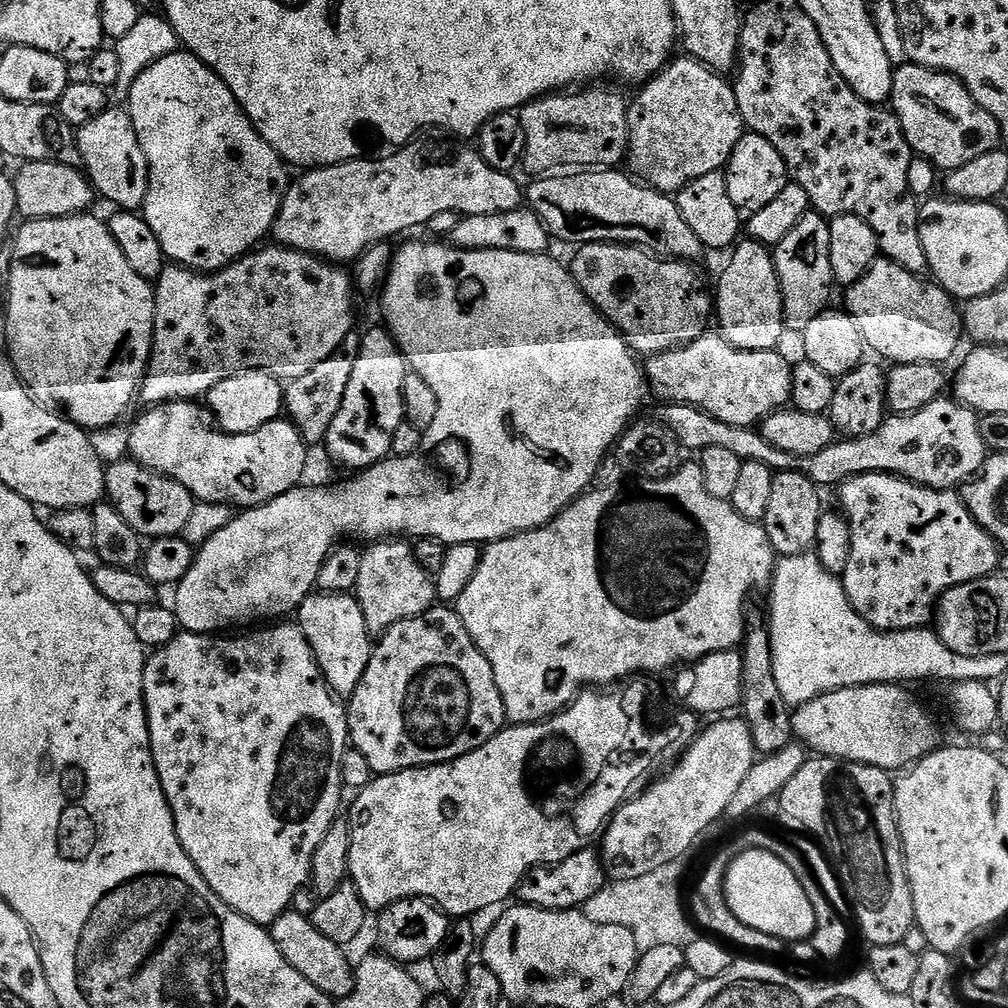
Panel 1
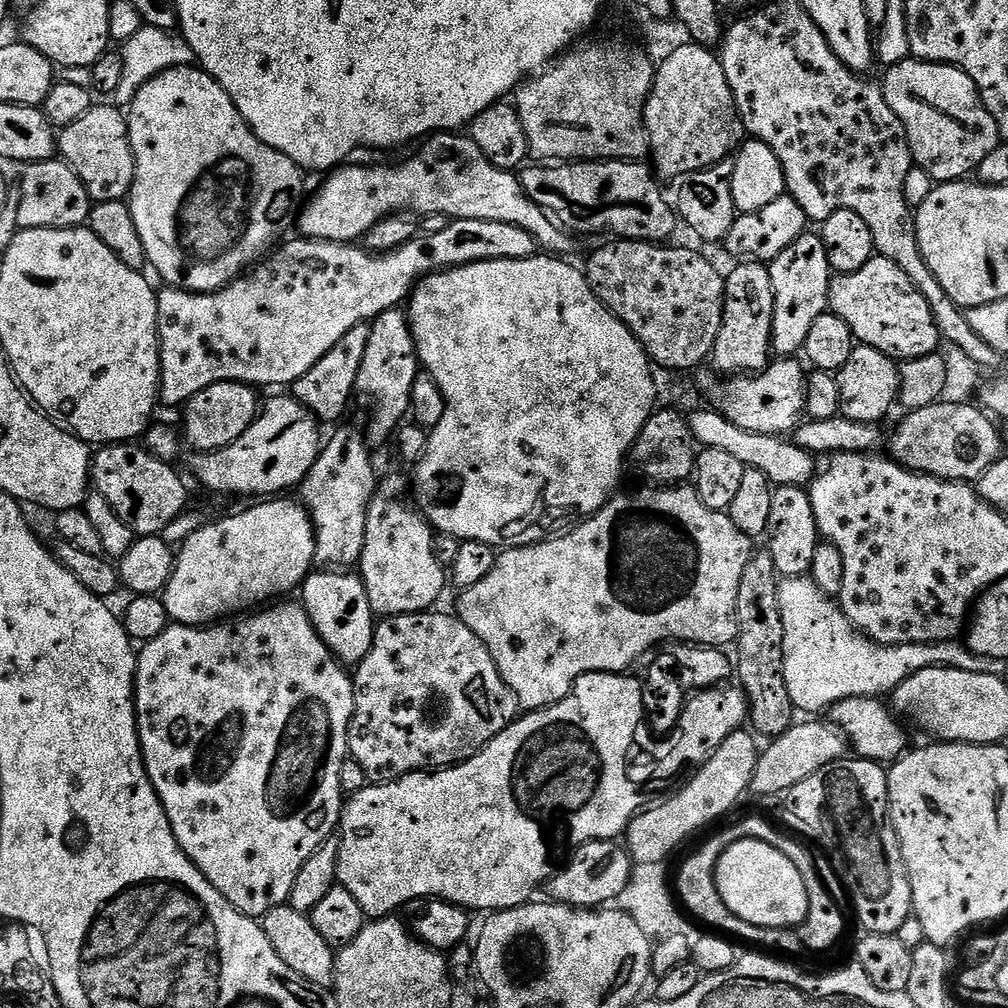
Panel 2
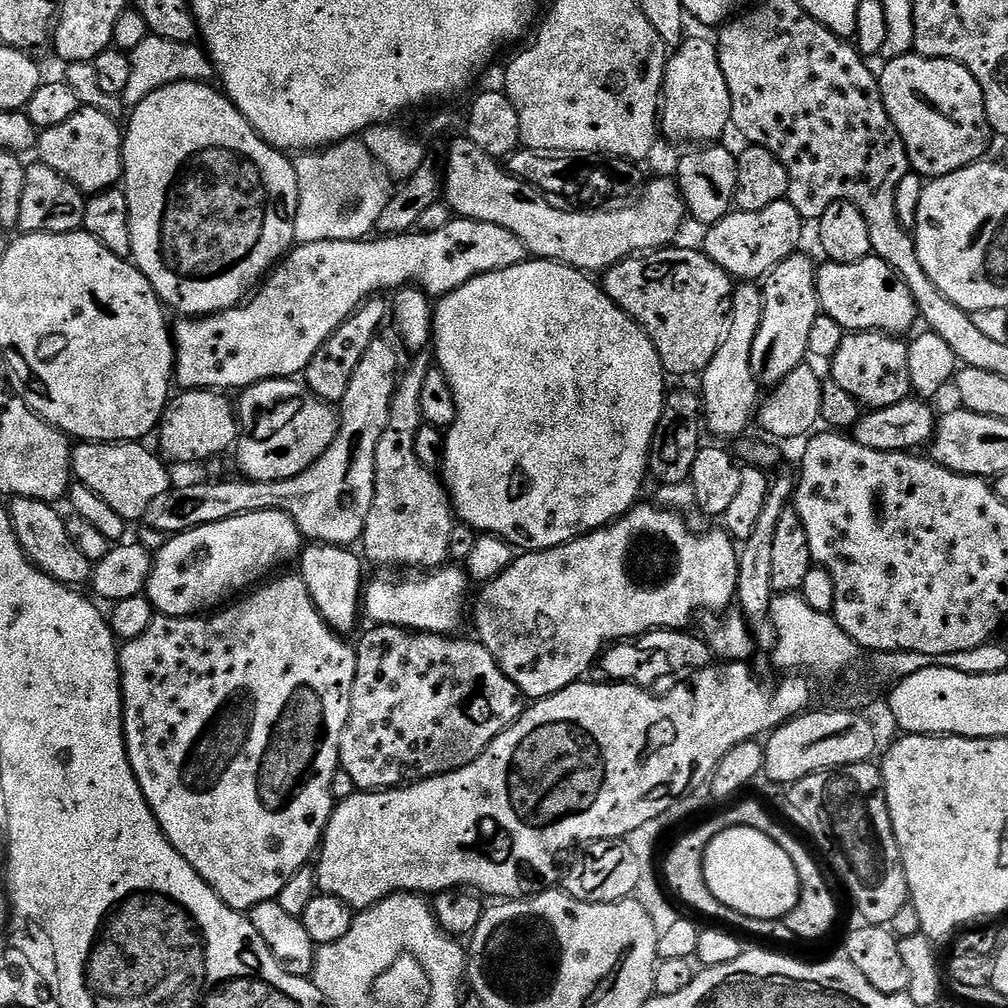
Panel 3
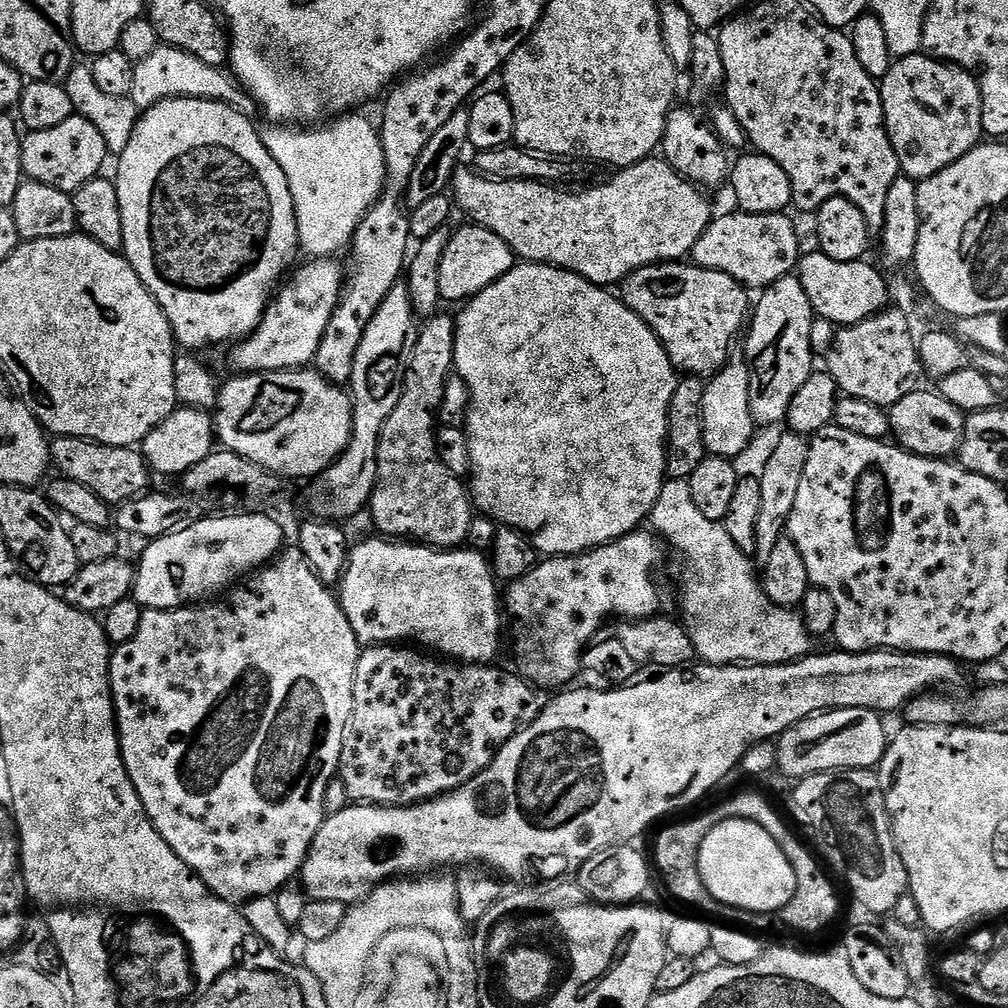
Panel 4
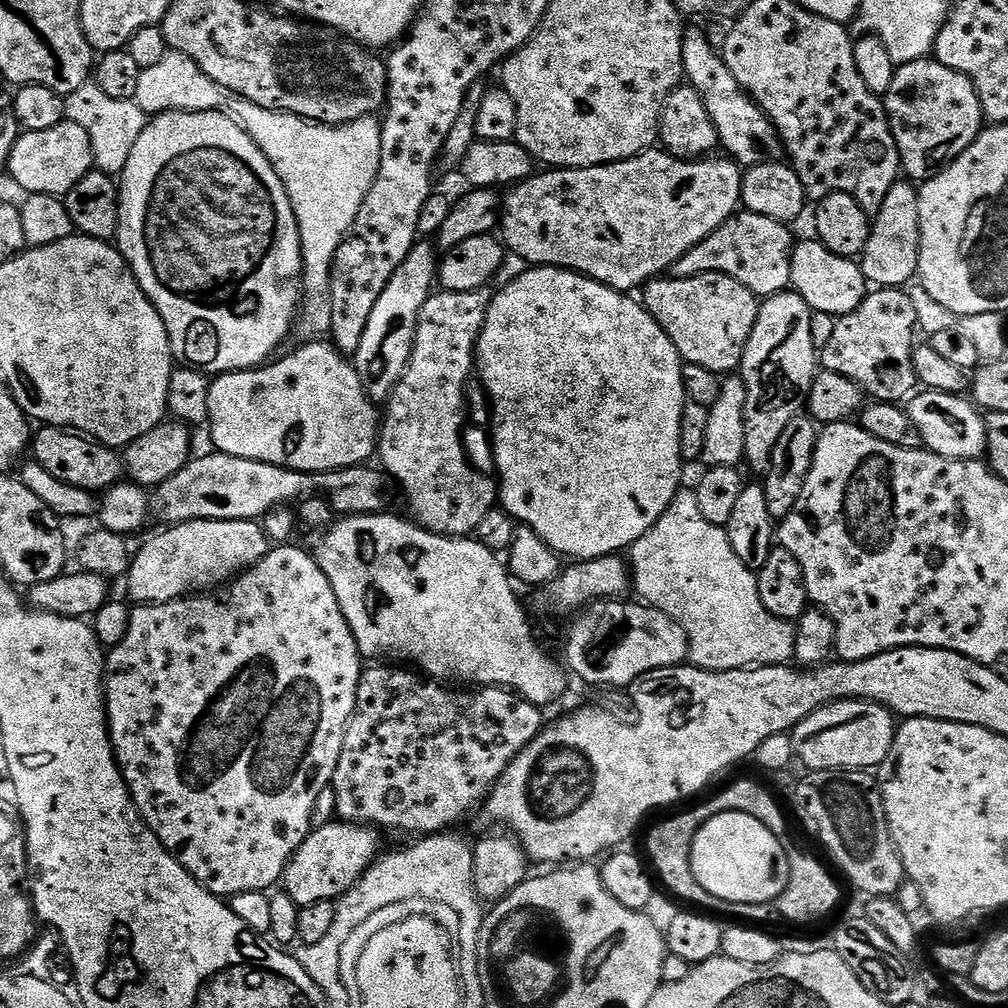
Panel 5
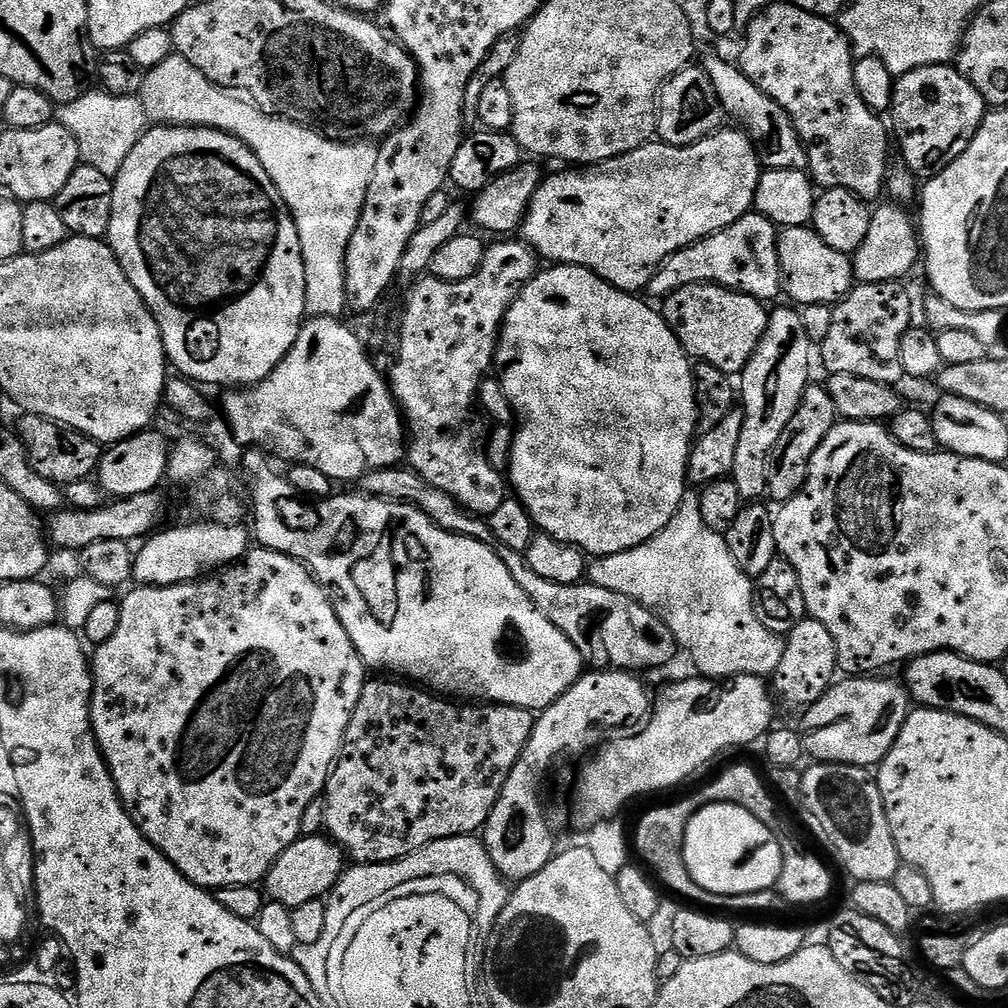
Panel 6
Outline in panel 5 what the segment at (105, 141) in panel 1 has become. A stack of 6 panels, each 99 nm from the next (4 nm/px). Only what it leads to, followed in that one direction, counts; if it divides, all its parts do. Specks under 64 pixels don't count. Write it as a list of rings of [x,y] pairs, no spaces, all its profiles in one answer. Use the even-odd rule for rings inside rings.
[[[64,119],[58,126],[50,126],[50,130],[21,131],[18,142],[14,142],[14,150],[8,155],[7,175],[12,176],[24,194],[63,198],[93,168],[92,147],[86,130],[82,130],[78,122]]]

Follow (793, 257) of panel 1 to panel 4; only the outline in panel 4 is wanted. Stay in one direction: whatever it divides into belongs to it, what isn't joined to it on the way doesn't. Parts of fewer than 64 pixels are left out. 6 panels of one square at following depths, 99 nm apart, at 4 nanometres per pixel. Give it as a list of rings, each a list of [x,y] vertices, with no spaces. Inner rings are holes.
[[[799,275],[783,276],[759,293],[760,301],[755,301],[750,316],[748,336],[748,369],[752,371],[750,382],[750,410],[757,425],[781,424],[788,419],[790,402],[794,394],[806,386],[806,378],[814,371],[814,353],[810,346],[810,326],[814,313],[806,290],[802,290]]]

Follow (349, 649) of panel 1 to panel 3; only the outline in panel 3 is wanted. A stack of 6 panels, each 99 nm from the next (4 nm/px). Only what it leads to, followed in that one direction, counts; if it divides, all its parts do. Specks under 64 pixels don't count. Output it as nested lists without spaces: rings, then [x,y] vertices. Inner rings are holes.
[[[309,543],[298,557],[298,575],[306,582],[314,606],[327,624],[341,634],[349,634],[362,620],[362,593],[366,587],[366,564],[351,547],[339,548],[333,544]]]

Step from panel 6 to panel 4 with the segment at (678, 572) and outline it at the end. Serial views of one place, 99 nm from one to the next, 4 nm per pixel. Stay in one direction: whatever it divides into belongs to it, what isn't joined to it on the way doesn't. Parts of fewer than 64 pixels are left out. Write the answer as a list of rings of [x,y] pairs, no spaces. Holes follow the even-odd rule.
[[[665,479],[662,494],[658,494],[658,502],[654,502],[652,507],[650,528],[661,541],[669,540],[672,543],[673,550],[684,563],[684,589],[680,592],[680,604],[684,607],[682,623],[690,634],[690,642],[694,642],[696,656],[703,663],[725,666],[790,664],[804,659],[813,651],[814,638],[804,625],[804,617],[799,611],[780,608],[770,602],[770,598],[764,593],[757,565],[747,561],[750,560],[749,553],[738,550],[734,538],[730,538],[721,521],[705,518],[698,511],[687,480]]]

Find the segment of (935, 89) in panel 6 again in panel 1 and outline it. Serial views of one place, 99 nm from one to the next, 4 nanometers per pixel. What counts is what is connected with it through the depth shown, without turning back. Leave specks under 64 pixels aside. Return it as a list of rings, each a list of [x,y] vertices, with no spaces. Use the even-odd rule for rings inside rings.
[[[911,62],[899,65],[894,74],[890,108],[896,113],[898,122],[906,134],[906,142],[912,147],[913,153],[945,173],[958,170],[958,166],[966,166],[966,162],[974,162],[974,158],[982,158],[982,154],[990,154],[1001,147],[1000,127],[994,114],[982,110],[982,106],[974,102],[963,82],[955,76],[949,76],[947,72],[935,72],[932,68],[923,68]]]

